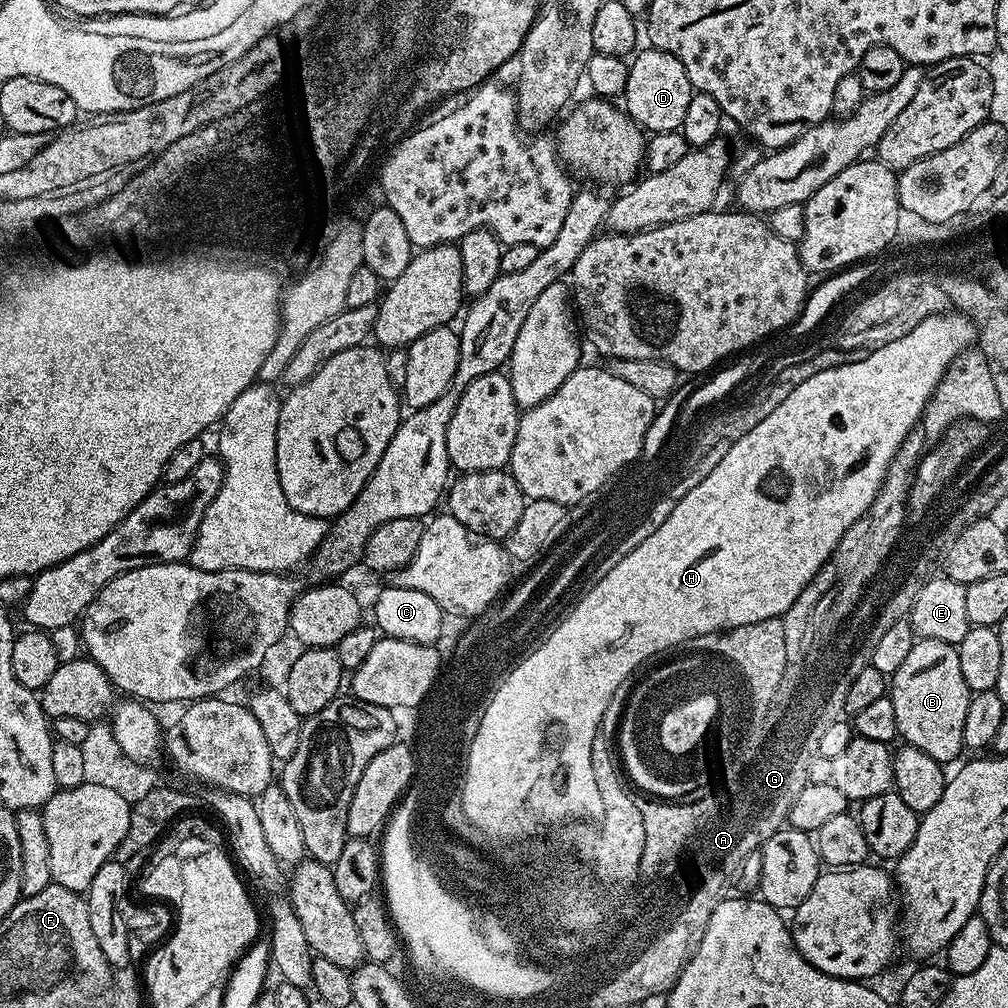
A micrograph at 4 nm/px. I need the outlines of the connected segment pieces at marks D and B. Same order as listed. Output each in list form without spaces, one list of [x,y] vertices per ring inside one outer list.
[[[651,46],[645,49],[645,52],[637,51],[631,57],[622,107],[645,133],[679,132],[694,91],[690,78],[686,78],[686,66],[682,66],[674,54],[666,54]]]
[[[917,639],[906,662],[902,662],[902,666],[898,666],[898,670],[890,677],[890,695],[894,702],[894,714],[898,717],[899,739],[907,747],[922,750],[922,754],[930,754],[930,758],[945,766],[951,765],[951,760],[961,759],[960,752],[965,751],[962,730],[966,726],[966,706],[970,706],[972,696],[966,686],[966,678],[962,678],[956,645]]]

